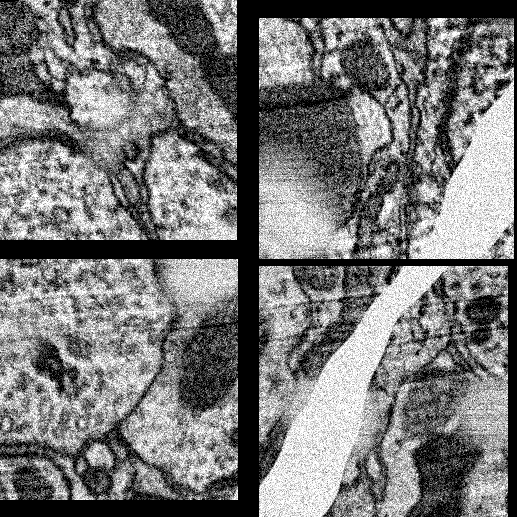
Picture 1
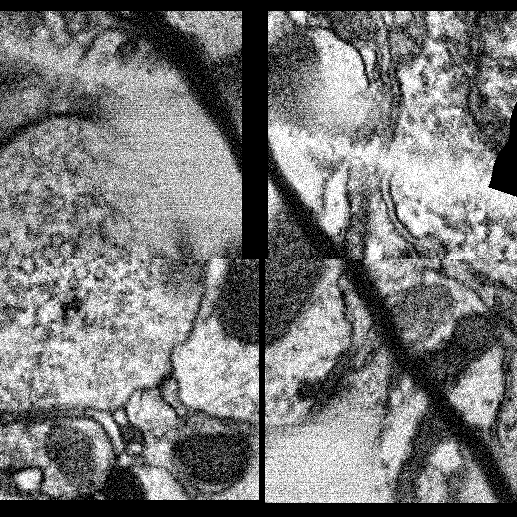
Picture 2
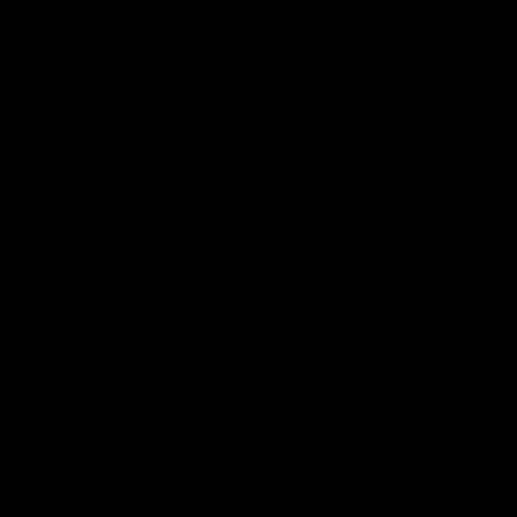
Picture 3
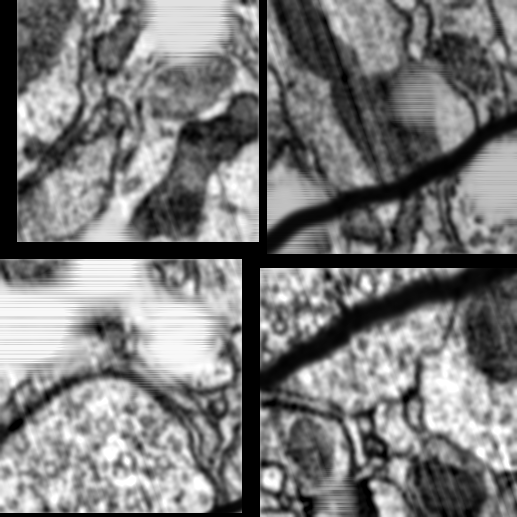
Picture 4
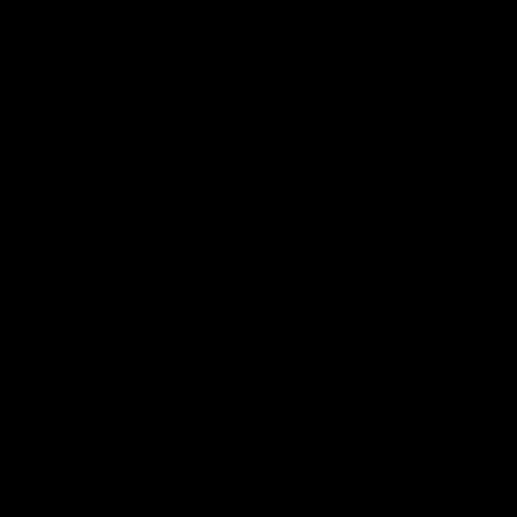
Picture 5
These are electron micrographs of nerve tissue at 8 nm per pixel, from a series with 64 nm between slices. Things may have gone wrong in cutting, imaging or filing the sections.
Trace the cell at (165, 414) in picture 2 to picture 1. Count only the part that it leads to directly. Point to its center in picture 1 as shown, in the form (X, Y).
(99, 455)

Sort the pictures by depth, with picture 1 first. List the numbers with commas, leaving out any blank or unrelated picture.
1, 4, 2

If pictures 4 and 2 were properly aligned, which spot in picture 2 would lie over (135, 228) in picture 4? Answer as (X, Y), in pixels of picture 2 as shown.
(418, 439)

